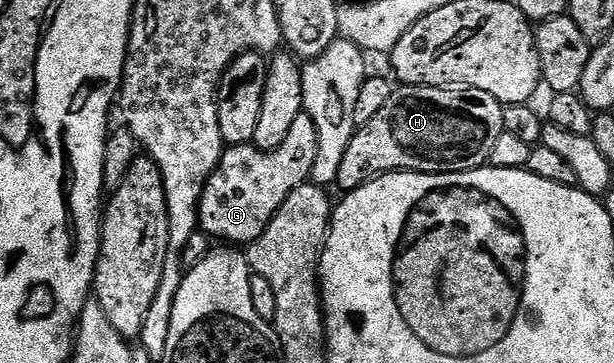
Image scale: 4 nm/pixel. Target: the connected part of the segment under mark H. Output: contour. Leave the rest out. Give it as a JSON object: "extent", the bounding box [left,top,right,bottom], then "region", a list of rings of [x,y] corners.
{"extent":[335,86,504,191],"region":[[[405,86],[393,89],[390,100],[386,100],[384,105],[378,112],[378,116],[374,116],[374,120],[370,120],[370,124],[359,127],[356,135],[350,140],[350,148],[346,148],[346,156],[342,156],[342,168],[338,168],[338,176],[335,180],[337,187],[341,186],[341,191],[356,190],[370,182],[374,178],[379,178],[382,174],[391,172],[411,172],[413,174],[461,174],[467,170],[479,170],[480,167],[489,165],[492,153],[494,152],[494,143],[497,142],[498,136],[504,134],[504,107],[500,105],[498,100],[494,100],[494,96],[490,96],[490,92],[482,92],[478,88],[449,88],[447,86]]]}

